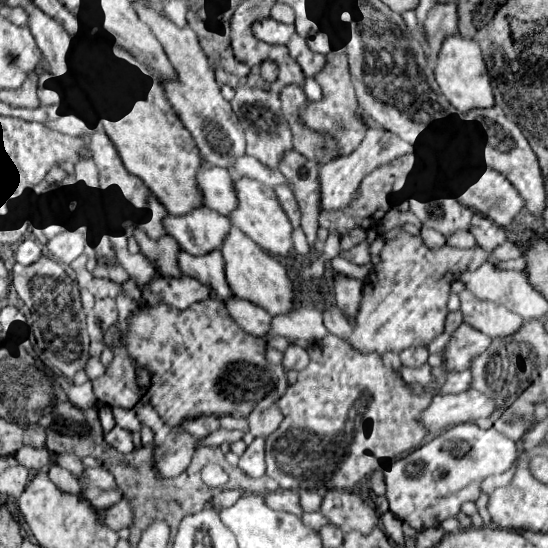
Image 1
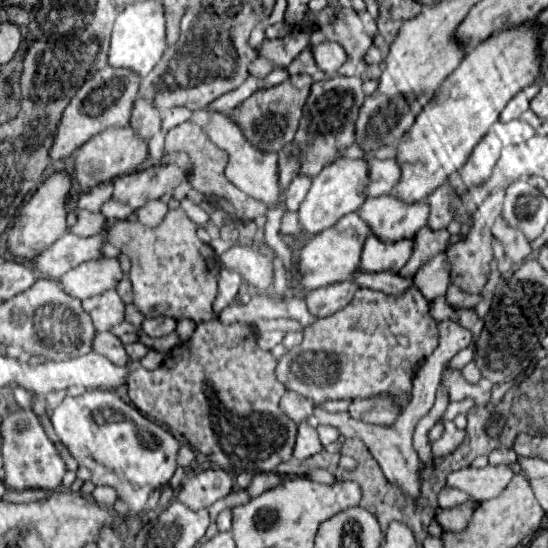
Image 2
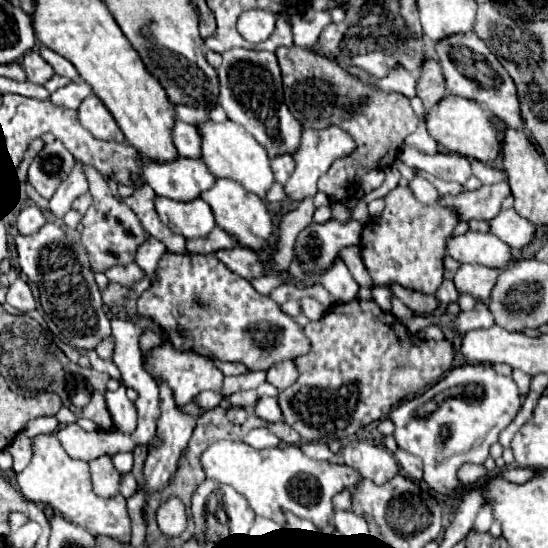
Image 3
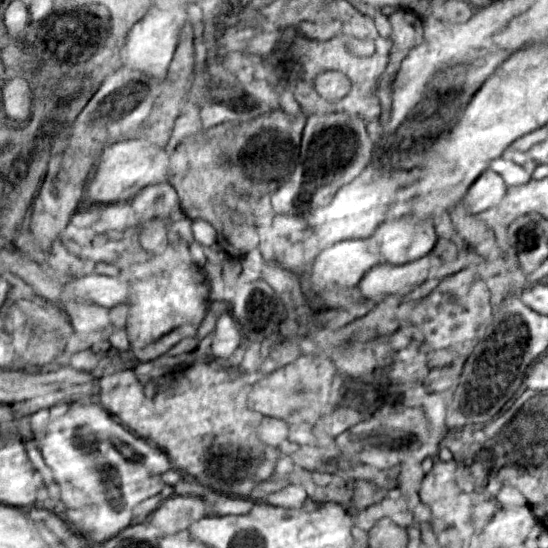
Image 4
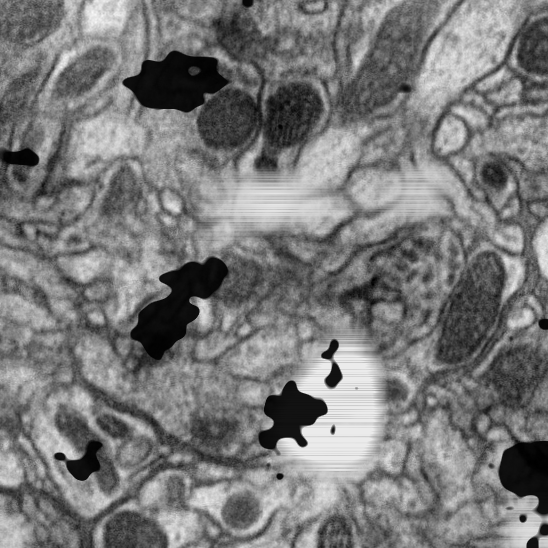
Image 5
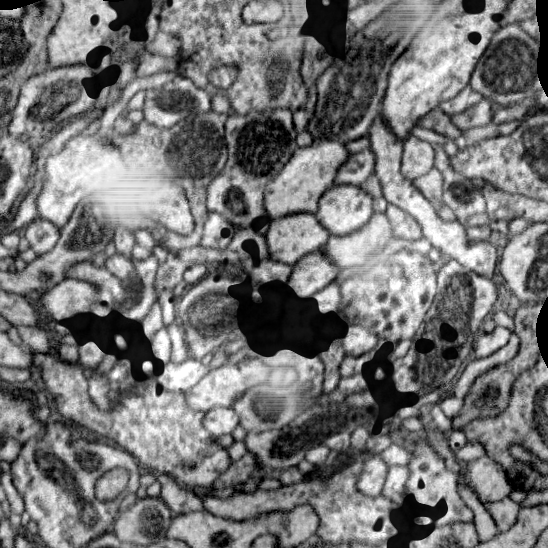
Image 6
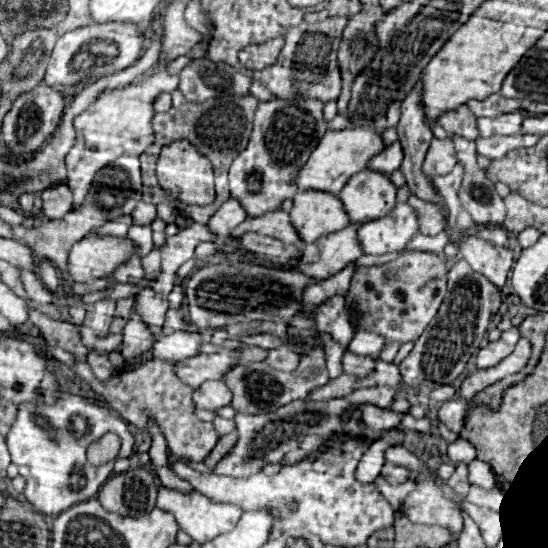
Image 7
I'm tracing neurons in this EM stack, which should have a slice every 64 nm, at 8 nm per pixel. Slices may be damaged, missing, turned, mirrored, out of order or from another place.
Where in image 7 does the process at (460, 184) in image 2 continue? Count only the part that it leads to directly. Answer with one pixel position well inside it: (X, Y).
(441, 158)

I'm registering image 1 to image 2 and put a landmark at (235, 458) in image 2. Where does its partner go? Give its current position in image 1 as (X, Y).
(325, 479)

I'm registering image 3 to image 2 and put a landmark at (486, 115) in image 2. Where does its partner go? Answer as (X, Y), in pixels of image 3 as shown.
(96, 79)

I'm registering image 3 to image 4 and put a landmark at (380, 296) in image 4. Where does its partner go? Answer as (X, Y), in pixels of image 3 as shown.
(191, 230)

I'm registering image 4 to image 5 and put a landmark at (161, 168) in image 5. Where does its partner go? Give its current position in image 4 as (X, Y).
(196, 198)

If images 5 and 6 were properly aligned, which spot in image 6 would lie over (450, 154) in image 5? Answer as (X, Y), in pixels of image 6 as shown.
(417, 177)

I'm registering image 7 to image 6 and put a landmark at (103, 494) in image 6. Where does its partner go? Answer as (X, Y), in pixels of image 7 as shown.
(93, 457)

